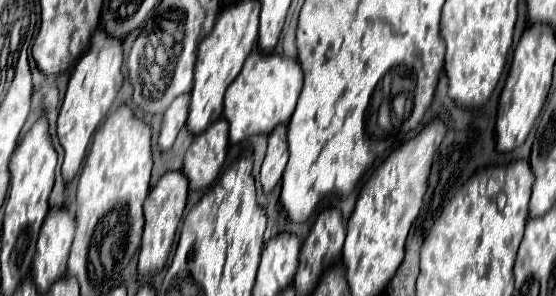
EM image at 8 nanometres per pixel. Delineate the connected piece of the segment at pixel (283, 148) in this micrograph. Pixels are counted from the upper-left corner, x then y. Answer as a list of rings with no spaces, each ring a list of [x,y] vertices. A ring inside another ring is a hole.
[[[280,124],[270,136],[268,136],[268,152],[262,164],[260,182],[264,192],[272,192],[274,186],[280,182],[282,172],[288,162],[288,140],[286,140],[286,126]]]

